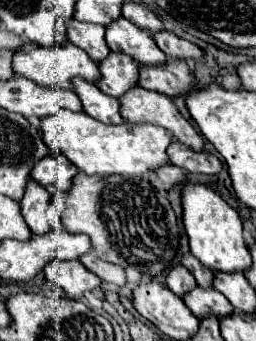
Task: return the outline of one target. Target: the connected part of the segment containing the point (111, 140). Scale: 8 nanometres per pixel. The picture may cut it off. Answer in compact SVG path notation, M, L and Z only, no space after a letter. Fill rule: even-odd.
M64 109L50 117L44 117L40 131L52 151L66 155L78 167L78 171L86 175L138 177L170 163L166 149L172 143L172 135L158 125L104 125L86 113Z

